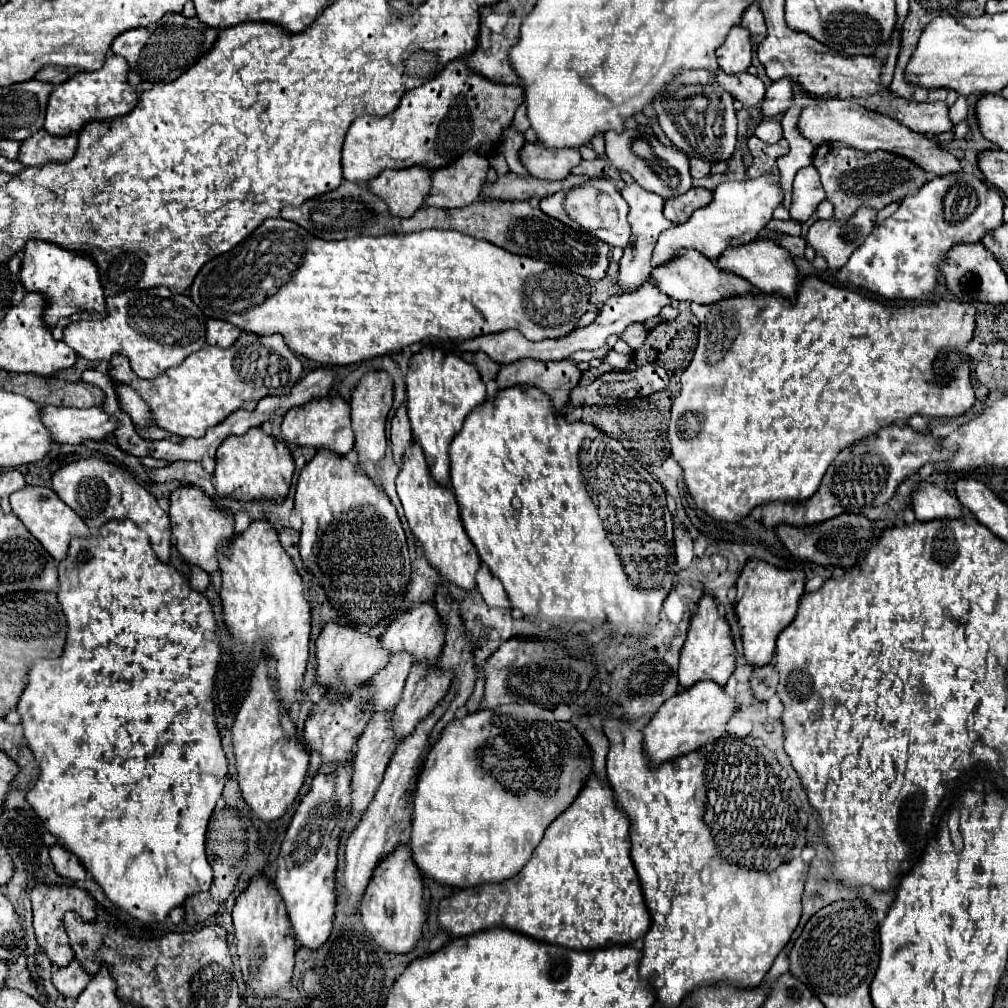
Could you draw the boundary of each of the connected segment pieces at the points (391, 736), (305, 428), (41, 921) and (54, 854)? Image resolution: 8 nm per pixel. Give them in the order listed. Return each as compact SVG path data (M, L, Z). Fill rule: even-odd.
M387 710L387 712L377 712L373 714L371 722L367 724L367 730L365 734L359 738L357 742L357 756L353 760L353 804L351 804L351 818L347 820L345 824L345 832L351 832L353 826L357 826L357 822L361 820L365 808L369 806L371 798L375 796L375 790L379 786L379 782L383 780L383 774L385 774L385 768L387 764L391 762L391 756L395 754L395 748L397 748L397 738L395 738L395 732L391 730L391 720L393 716L393 710Z
M325 396L325 398L313 398L311 402L297 406L289 410L289 414L283 416L283 440L285 442L297 442L299 446L311 446L311 448L329 448L337 454L347 454L353 448L353 430L351 430L351 406L341 396Z
M37 882L33 892L31 892L31 902L33 902L33 928L35 928L35 936L39 946L45 950L45 954L51 958L53 964L57 966L67 966L73 958L73 948L69 946L69 938L63 926L63 914L67 910L77 912L85 922L93 922L95 920L95 900L93 896L83 890L77 888L73 884L47 884L47 882Z
M55 844L51 848L51 860L55 864L57 874L61 874L63 878L67 878L71 882L79 882L79 880L85 880L87 878L87 872L85 872L83 864L79 862L79 858L73 852L65 850L63 846Z

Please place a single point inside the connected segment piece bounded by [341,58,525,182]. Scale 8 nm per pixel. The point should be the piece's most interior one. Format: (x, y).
(434, 124)

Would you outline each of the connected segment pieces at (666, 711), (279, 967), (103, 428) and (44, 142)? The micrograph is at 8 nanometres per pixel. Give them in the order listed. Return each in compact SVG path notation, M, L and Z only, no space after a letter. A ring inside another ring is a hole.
M703 680L695 686L683 690L683 694L675 694L669 698L655 714L655 718L643 728L645 736L645 752L653 764L663 764L663 760L671 760L681 756L683 752L693 752L709 742L721 738L727 730L727 720L737 712L735 700L725 692L723 686Z
M255 874L249 886L239 894L233 906L233 924L235 924L235 946L241 960L243 978L259 998L279 992L289 986L293 976L293 956L295 956L295 932L285 910L281 894L275 890L275 884L263 874Z
M43 406L41 422L51 432L51 438L57 444L81 444L83 440L105 440L113 434L117 420L111 418L101 408L63 408L63 406Z
M39 130L31 138L21 142L17 160L27 168L43 166L49 162L67 162L73 158L75 148L77 148L77 134L55 138L49 136L45 130Z

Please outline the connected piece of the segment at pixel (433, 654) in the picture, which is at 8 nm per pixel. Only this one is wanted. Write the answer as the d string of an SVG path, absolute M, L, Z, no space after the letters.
M417 602L415 606L411 606L409 610L401 612L387 628L387 632L383 634L383 644L391 650L391 654L399 652L399 650L407 650L413 654L415 662L421 662L425 660L429 666L433 666L441 654L441 648L443 648L443 620L441 616L437 614L435 610L435 604L431 602Z

